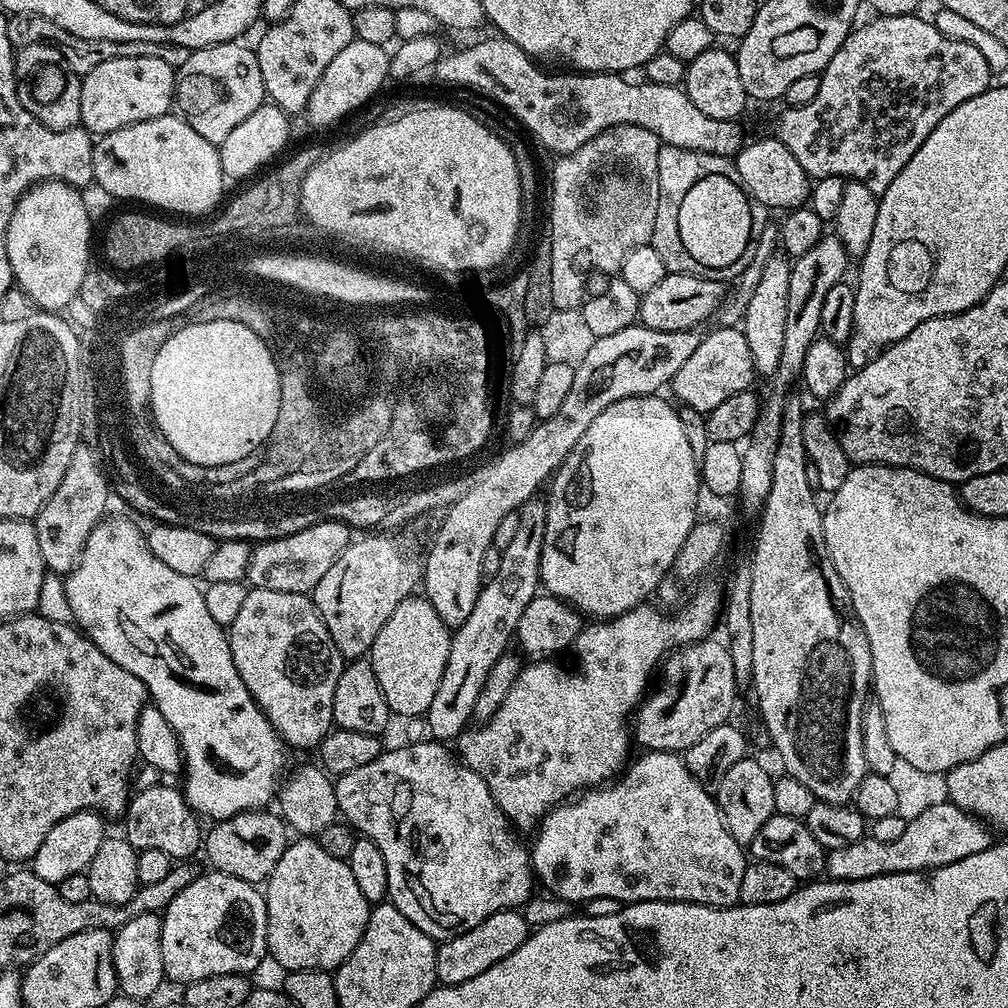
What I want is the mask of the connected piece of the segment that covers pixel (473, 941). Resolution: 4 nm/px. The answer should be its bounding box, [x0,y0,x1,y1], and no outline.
[436,910,530,985]

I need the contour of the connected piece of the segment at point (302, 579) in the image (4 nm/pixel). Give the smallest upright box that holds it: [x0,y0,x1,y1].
[247,518,349,594]

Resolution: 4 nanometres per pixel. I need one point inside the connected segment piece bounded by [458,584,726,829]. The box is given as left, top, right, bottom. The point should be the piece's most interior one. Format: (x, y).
(565, 726)

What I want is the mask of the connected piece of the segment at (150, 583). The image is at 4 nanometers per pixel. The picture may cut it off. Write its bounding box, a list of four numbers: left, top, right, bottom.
[63,516,286,822]

